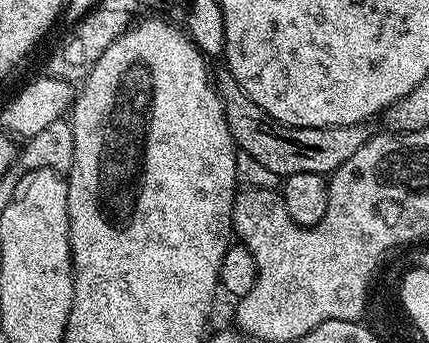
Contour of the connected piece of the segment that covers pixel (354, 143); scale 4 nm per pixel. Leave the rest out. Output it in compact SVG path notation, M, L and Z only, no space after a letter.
M223 70L214 77L215 91L223 99L225 118L229 122L229 130L235 139L235 147L245 154L253 154L257 162L273 170L281 178L293 174L323 174L328 175L342 166L367 142L373 135L370 123L350 124L349 126L321 127L321 128L294 128L277 122L271 116L266 116L237 86L231 73Z

